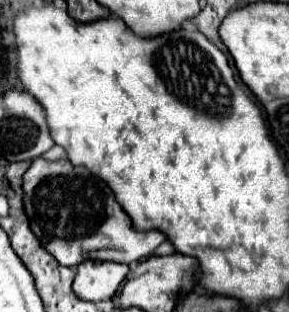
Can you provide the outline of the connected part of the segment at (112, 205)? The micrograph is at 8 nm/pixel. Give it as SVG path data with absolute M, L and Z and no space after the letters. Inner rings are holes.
M39 157L31 163L27 173L23 175L23 209L29 219L31 231L41 241L41 247L49 251L65 267L75 267L85 259L99 259L99 255L95 255L97 251L101 251L101 261L141 261L143 257L151 257L155 249L167 239L167 235L161 231L135 231L133 221L121 209L109 185L103 179L85 171L85 167L69 163L67 157L61 157L59 161L45 161Z

